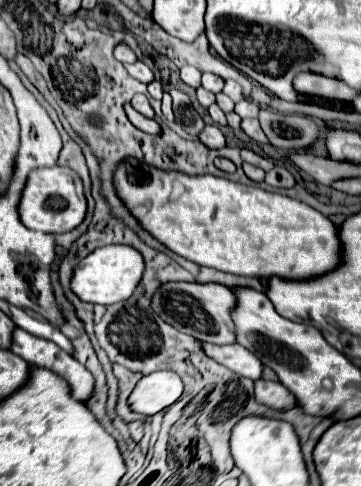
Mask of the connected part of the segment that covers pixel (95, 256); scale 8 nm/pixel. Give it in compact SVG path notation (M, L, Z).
M121 244L103 246L103 248L93 250L89 256L85 256L77 264L71 278L71 290L83 302L111 306L115 302L127 300L133 294L135 286L141 280L141 274L143 274L143 260L135 248L121 246Z

